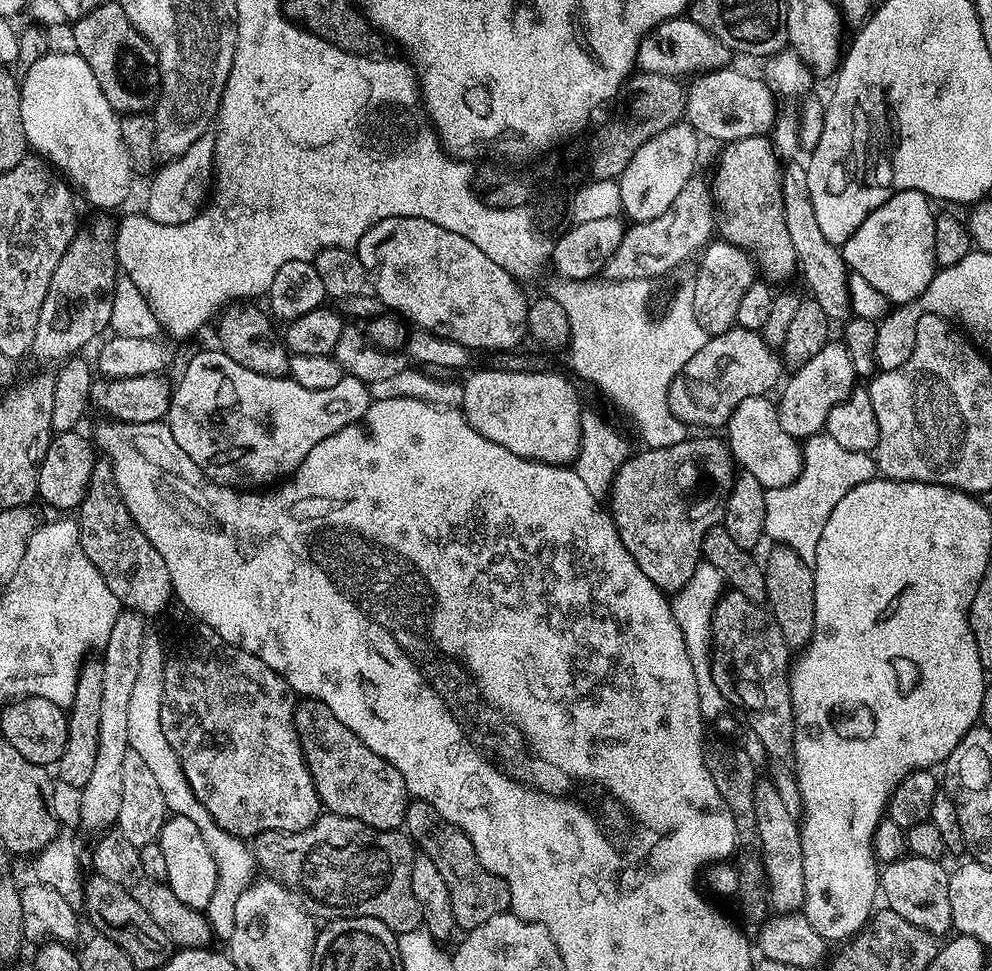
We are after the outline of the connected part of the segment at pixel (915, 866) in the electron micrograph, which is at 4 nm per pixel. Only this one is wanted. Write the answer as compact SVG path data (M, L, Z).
M906 854L901 860L883 865L878 876L878 888L882 893L882 900L888 903L885 904L887 911L902 914L906 922L926 930L937 938L947 937L952 928L950 886L948 885L950 872L942 865L940 860Z

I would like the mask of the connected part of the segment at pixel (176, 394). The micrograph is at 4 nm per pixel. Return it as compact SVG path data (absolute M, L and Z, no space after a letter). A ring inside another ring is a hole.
M213 350L198 353L180 381L175 381L166 423L170 434L174 434L174 442L192 456L210 479L229 486L239 485L239 480L244 479L248 483L245 485L260 486L263 480L276 482L291 476L322 438L330 438L348 424L361 420L372 401L369 385L347 374L330 390L306 390L306 386L298 386L287 375L267 376L246 370L225 352Z

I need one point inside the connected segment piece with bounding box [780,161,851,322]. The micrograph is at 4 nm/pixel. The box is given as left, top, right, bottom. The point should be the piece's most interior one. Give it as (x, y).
(825, 273)

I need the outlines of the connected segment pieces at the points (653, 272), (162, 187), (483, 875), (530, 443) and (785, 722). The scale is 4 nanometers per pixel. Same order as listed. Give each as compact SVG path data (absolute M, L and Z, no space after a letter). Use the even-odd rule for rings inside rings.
M694 178L674 198L666 209L666 214L641 224L629 223L624 230L618 250L607 260L602 269L609 281L647 280L655 281L655 276L664 276L671 268L679 266L683 260L697 255L713 239L716 226L716 213L712 207L712 190Z
M206 131L182 155L171 157L155 169L152 185L148 188L147 216L159 224L185 224L193 220L209 203L215 166L216 138L211 131Z
M413 799L404 815L404 828L413 845L423 855L438 866L442 878L446 881L446 890L450 890L450 906L454 910L456 927L471 930L482 926L490 918L509 911L510 890L508 883L498 874L486 870L474 854L470 838L455 824L446 822L424 800ZM464 928L464 929L463 929Z
M489 366L485 372L476 372L463 381L464 402L462 411L482 438L506 446L510 454L518 454L524 460L540 460L543 464L571 465L580 449L580 414L582 405L576 397L576 388L564 376L556 372L506 372L503 368Z
M725 591L712 615L712 673L714 686L729 705L737 704L748 715L748 724L760 744L772 756L787 757L792 751L792 699L788 685L790 671L790 649L779 626L761 605L750 602L746 594Z

